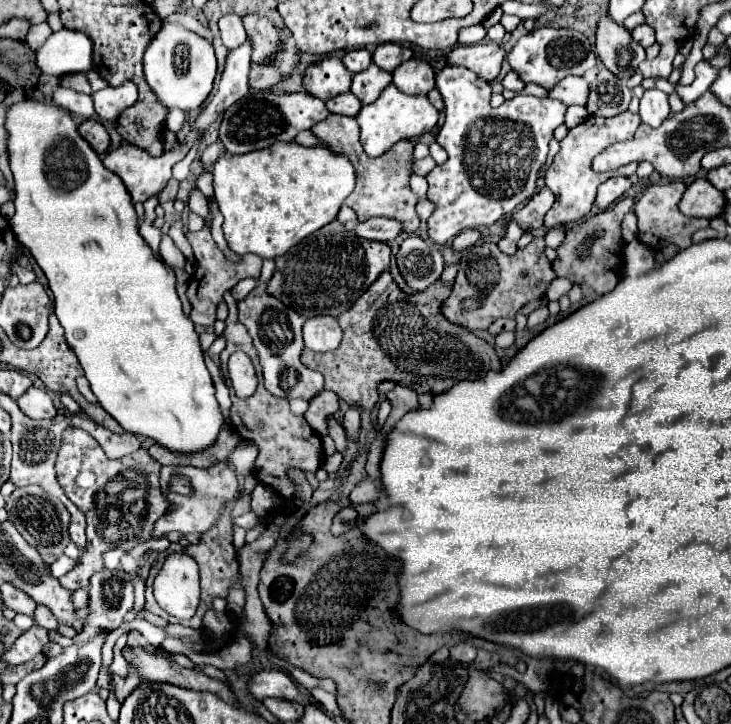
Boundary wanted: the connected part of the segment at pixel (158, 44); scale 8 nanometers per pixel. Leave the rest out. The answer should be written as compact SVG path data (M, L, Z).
M166 19L162 21L160 31L154 35L152 43L146 49L144 73L148 85L158 95L164 107L178 107L182 111L198 109L212 91L216 75L214 47L190 29Z

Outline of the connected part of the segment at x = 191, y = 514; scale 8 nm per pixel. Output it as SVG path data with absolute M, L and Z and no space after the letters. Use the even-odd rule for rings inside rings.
M216 463L210 469L176 467L176 465L162 467L160 483L162 483L162 493L170 499L170 511L166 511L166 515L156 521L154 531L152 531L152 539L160 539L162 535L170 535L170 533L180 533L180 535L188 535L188 533L194 533L194 531L206 533L208 529L212 529L218 523L222 509L230 501L234 501L238 497L238 493L240 493L238 477L226 463ZM172 475L186 477L190 481L190 485L192 485L192 495L184 497L184 495L178 495L178 493L170 491L170 477Z

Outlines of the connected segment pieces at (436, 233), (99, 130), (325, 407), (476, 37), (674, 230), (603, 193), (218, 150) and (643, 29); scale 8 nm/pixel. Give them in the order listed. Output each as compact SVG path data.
M446 65L436 75L436 87L446 105L446 119L436 141L448 151L448 161L442 167L434 167L426 177L430 185L428 199L436 203L436 211L428 219L428 235L434 243L444 245L440 239L448 241L462 229L478 229L498 223L500 219L512 215L520 203L528 201L536 193L536 179L540 167L546 163L550 137L554 137L554 129L564 123L564 113L568 107L550 97L538 99L530 95L516 95L494 109L490 107L490 83L464 67Z
M86 119L80 127L78 127L80 135L90 143L90 147L96 151L96 153L104 153L110 145L110 137L106 133L106 129L102 127L100 121L94 121L94 119Z
M322 391L322 395L318 395L310 401L310 407L304 417L310 423L310 427L314 427L314 431L318 431L320 435L326 435L328 417L334 417L338 413L338 409L340 409L338 395L334 395L332 391Z
M478 23L478 25L470 25L470 27L464 27L460 29L460 35L458 35L458 43L460 45L470 45L480 43L482 39L486 39L487 30Z
M672 181L668 185L652 185L646 189L642 199L634 205L634 213L638 217L638 239L652 247L652 249L662 249L666 245L676 245L678 249L686 249L692 245L692 235L698 229L708 227L708 219L694 219L686 217L684 213L678 211L678 203L686 191L686 183Z
M612 177L608 181L604 181L600 187L598 187L598 195L596 195L596 201L594 205L598 209L606 209L610 207L614 201L618 201L628 189L630 189L630 179L628 177Z
M216 141L216 143L212 143L210 147L206 147L204 149L204 153L202 153L202 169L206 171L206 173L212 173L212 163L224 153L226 149L224 149L224 145L222 145L222 141Z
M638 25L638 27L634 27L632 31L632 37L634 37L634 41L636 43L640 43L642 47L650 47L650 45L654 45L656 43L656 39L654 39L654 29L650 27L650 25Z

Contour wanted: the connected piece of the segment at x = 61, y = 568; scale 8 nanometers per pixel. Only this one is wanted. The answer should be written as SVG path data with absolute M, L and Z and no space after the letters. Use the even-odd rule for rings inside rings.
M61 555L50 567L50 573L55 578L59 578L64 574L68 573L78 565L78 560L72 560L66 555Z

